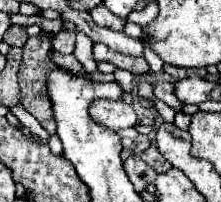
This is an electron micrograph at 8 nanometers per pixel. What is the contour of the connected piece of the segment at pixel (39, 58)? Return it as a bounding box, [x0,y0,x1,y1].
[19,33,73,135]

